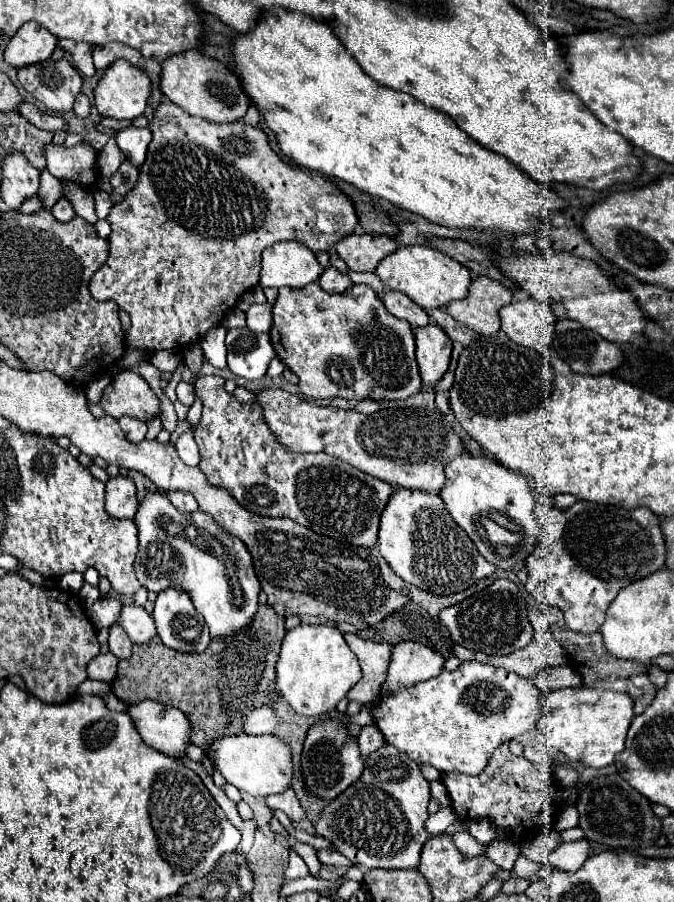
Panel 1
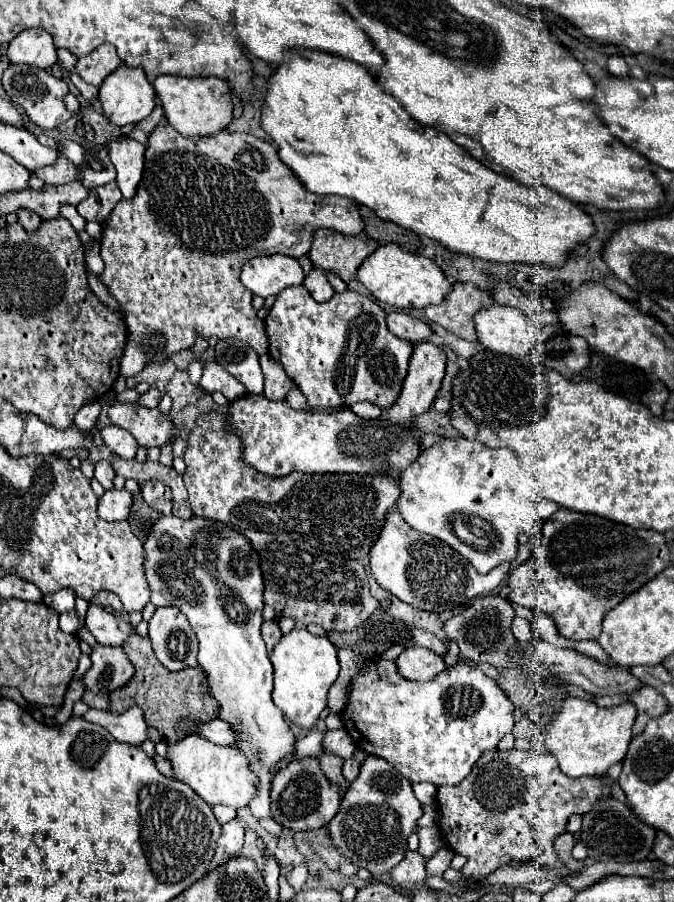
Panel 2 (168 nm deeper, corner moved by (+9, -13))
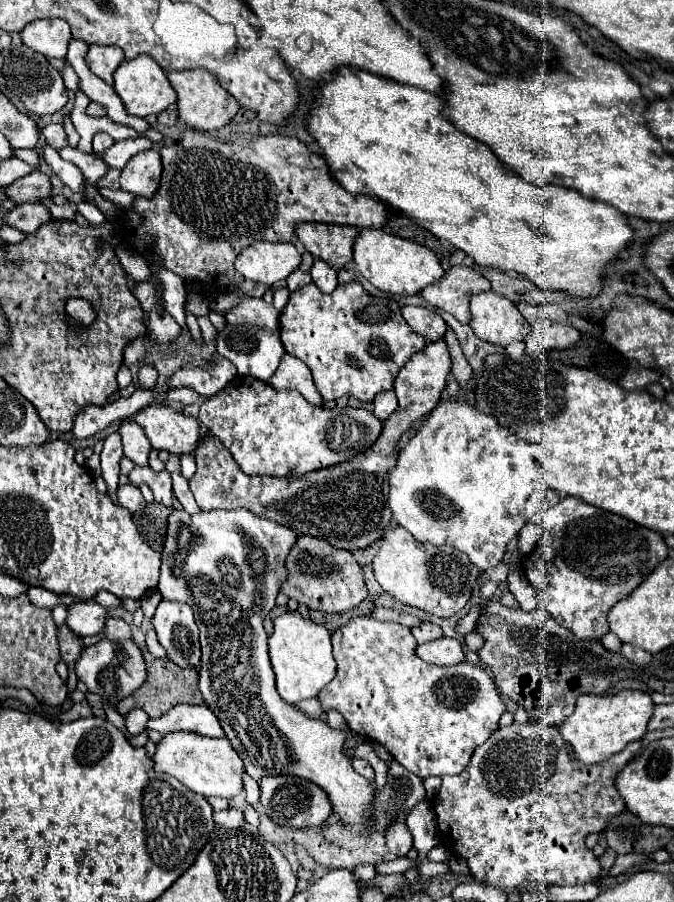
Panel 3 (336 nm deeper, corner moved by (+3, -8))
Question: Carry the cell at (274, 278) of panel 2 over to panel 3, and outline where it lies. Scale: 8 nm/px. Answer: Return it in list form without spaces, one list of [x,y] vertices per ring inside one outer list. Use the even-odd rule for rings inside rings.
[[[257,241],[247,247],[237,259],[235,269],[251,281],[273,285],[287,279],[301,265],[301,253],[293,243],[267,243]]]

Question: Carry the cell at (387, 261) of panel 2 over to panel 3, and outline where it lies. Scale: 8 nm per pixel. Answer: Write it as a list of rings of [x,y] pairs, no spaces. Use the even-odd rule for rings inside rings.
[[[361,229],[353,245],[353,261],[371,285],[391,295],[417,295],[445,275],[441,261],[433,251],[419,243],[385,233],[383,229]]]

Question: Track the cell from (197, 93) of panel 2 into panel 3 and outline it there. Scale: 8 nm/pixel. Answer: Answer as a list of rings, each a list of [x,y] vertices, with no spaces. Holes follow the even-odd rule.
[[[191,69],[191,71],[173,71],[167,73],[167,79],[171,87],[177,93],[177,113],[179,121],[197,129],[197,131],[215,131],[225,127],[235,113],[239,111],[239,103],[233,95],[229,95],[223,87],[219,87],[219,81],[213,73],[207,69]]]

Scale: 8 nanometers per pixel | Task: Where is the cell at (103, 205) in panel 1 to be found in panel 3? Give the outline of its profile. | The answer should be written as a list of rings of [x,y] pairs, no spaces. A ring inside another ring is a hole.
[[[77,203],[77,211],[91,223],[91,225],[105,225],[107,223],[107,219],[105,219],[105,215],[95,207],[95,205],[91,205],[91,203]]]

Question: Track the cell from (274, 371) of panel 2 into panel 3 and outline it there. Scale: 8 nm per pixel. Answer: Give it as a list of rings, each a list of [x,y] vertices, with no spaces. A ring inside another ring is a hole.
[[[285,353],[281,357],[281,363],[279,363],[273,379],[269,381],[269,385],[279,389],[279,391],[281,389],[295,389],[309,403],[315,403],[315,405],[323,403],[321,395],[315,391],[315,383],[313,383],[309,367],[303,361],[299,361],[293,355],[289,355],[289,353]]]

